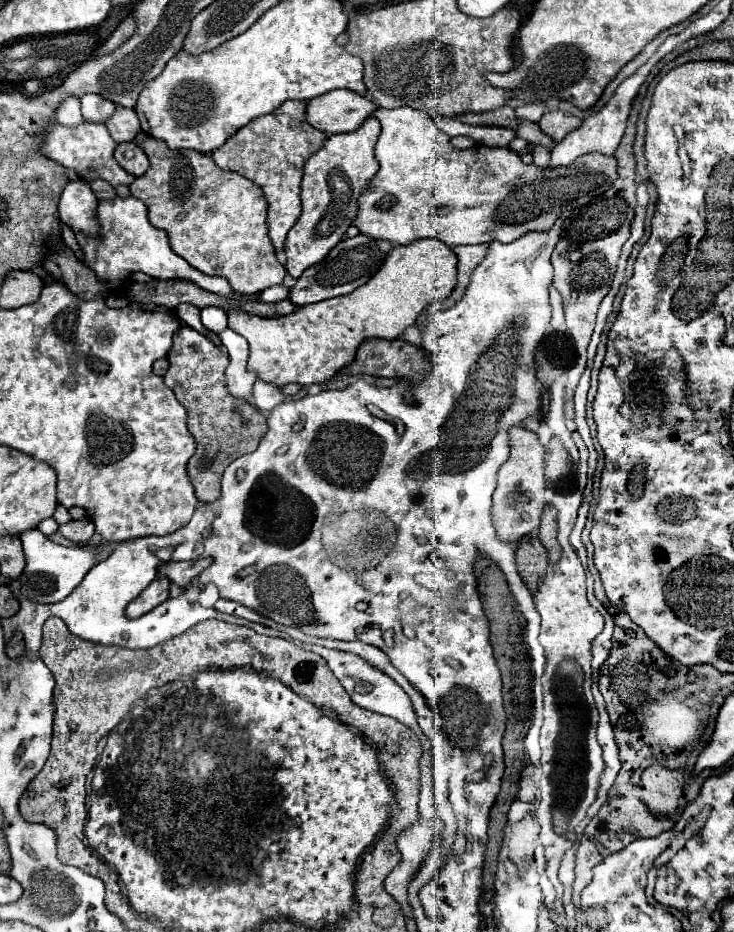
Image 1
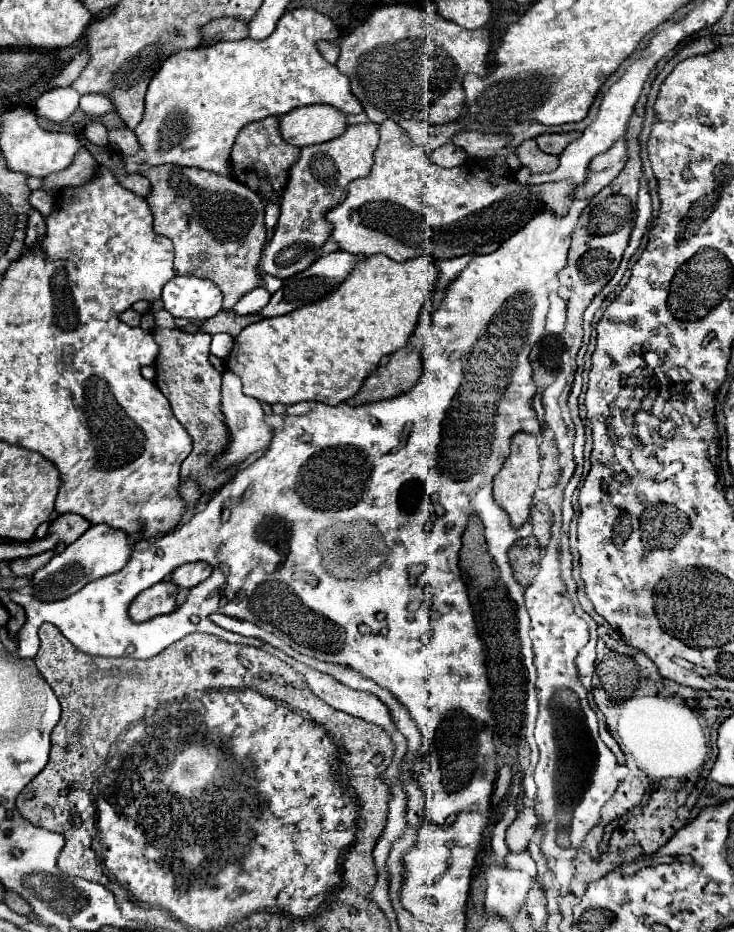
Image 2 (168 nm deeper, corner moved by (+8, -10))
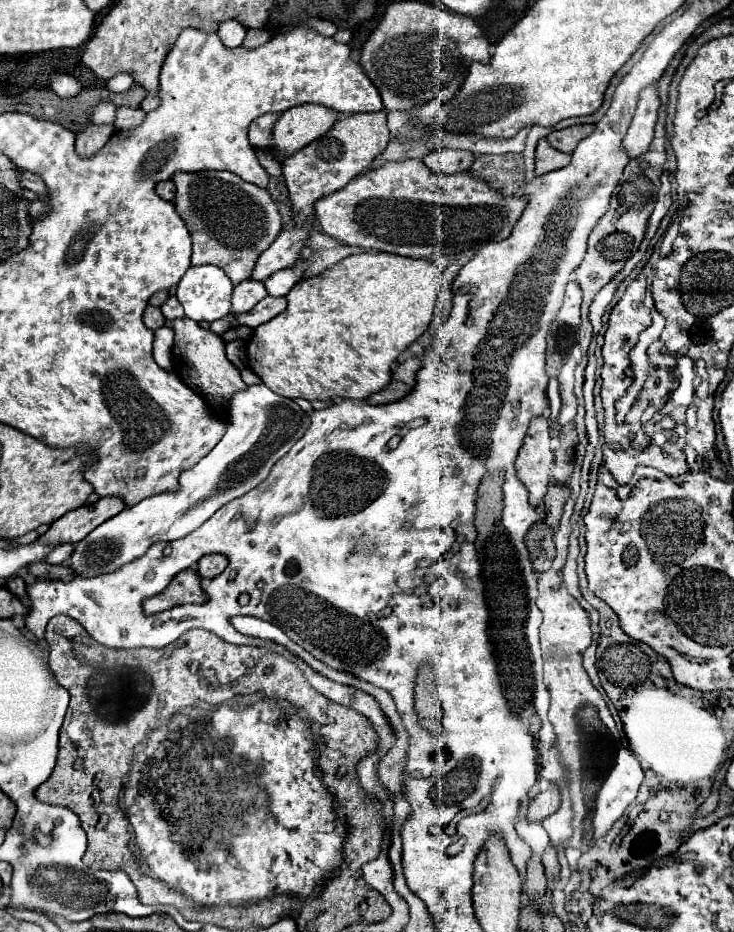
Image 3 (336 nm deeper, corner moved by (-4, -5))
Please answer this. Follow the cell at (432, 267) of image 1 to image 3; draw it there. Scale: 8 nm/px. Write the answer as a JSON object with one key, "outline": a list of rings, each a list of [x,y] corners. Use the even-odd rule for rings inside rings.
{"outline":[[[358,253],[358,255],[350,255],[350,257],[342,259],[342,261],[338,261],[334,267],[326,269],[320,275],[314,275],[314,277],[308,277],[308,279],[300,279],[290,289],[290,293],[286,295],[286,301],[288,301],[286,311],[282,311],[280,315],[276,315],[268,323],[264,323],[258,329],[254,329],[254,335],[252,335],[250,343],[248,343],[248,359],[250,359],[248,367],[260,379],[264,379],[266,387],[270,387],[274,393],[278,393],[282,397],[290,397],[290,399],[304,397],[308,401],[314,401],[314,399],[328,401],[332,397],[366,399],[372,393],[382,391],[390,383],[390,379],[392,379],[392,365],[398,359],[398,355],[404,353],[408,349],[408,345],[414,343],[428,329],[428,325],[432,321],[432,309],[434,309],[434,299],[436,299],[438,287],[440,287],[440,271],[428,259],[420,259],[418,261],[418,259],[410,259],[410,257],[398,257],[398,255],[392,255],[392,253]]]}

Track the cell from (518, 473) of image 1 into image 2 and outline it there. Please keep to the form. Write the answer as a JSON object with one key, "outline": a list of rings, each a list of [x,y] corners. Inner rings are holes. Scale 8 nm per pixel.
{"outline":[[[518,432],[510,442],[510,456],[506,458],[502,470],[494,476],[494,482],[492,482],[494,500],[502,510],[506,510],[506,514],[510,516],[510,524],[514,528],[520,528],[530,516],[532,496],[534,496],[534,490],[538,488],[538,472],[540,472],[540,452],[538,452],[536,438],[532,434]]]}

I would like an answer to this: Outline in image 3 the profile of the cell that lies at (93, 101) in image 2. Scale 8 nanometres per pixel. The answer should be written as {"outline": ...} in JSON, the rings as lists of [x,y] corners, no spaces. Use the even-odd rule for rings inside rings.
{"outline":[[[118,73],[118,75],[114,75],[114,79],[110,79],[110,81],[106,83],[106,87],[108,87],[110,91],[114,91],[114,93],[128,91],[132,85],[134,85],[134,79],[130,77],[130,73]]]}

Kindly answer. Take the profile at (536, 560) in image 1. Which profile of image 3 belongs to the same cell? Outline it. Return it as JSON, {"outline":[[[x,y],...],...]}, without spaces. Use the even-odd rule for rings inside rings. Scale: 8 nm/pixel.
{"outline":[[[544,521],[534,523],[526,535],[526,545],[528,545],[530,557],[532,557],[532,567],[536,573],[548,571],[552,565],[552,559],[556,555],[552,537],[554,537],[554,529],[548,527]]]}

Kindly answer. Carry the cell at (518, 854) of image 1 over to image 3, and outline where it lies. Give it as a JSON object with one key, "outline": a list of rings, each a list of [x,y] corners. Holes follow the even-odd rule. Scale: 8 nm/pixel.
{"outline":[[[548,785],[544,791],[540,791],[532,801],[528,809],[528,821],[544,821],[548,815],[552,815],[560,807],[560,789],[556,785]]]}

